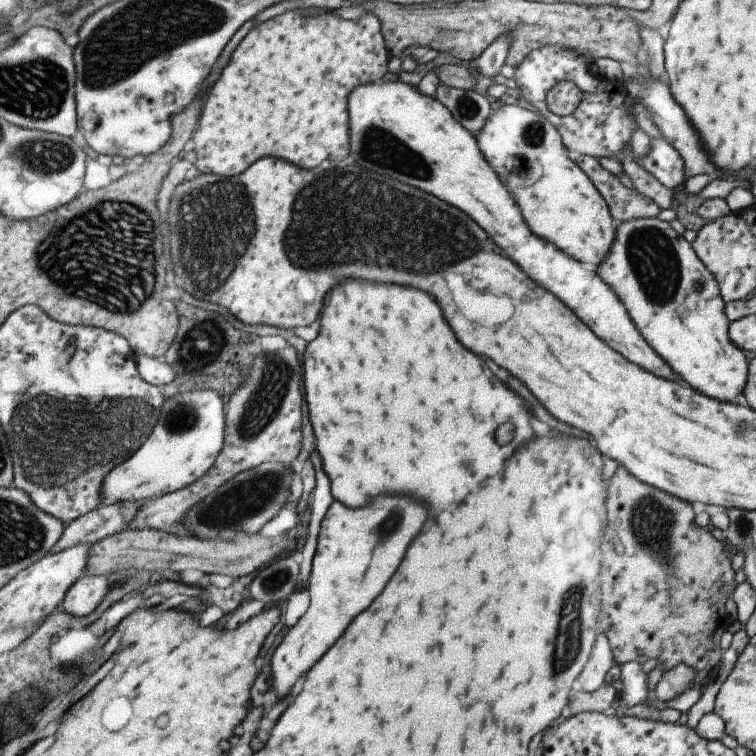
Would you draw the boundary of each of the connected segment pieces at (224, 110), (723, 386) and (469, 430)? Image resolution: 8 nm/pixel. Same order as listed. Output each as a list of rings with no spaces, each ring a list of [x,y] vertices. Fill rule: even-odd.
[[[313,8],[315,9],[318,14],[313,16],[307,15],[302,16],[298,12],[300,10],[294,10],[294,11],[285,11],[283,14],[274,16],[261,24],[255,26],[254,28],[251,28],[249,32],[241,39],[241,41],[237,44],[237,46],[234,48],[234,50],[231,52],[228,61],[226,65],[222,68],[218,78],[213,83],[212,87],[208,90],[208,95],[205,100],[205,102],[202,104],[200,114],[198,116],[198,121],[196,122],[196,127],[194,128],[194,131],[191,135],[191,142],[192,142],[192,150],[190,153],[194,153],[194,161],[192,164],[196,167],[196,169],[200,173],[209,173],[209,174],[216,174],[221,175],[222,177],[230,177],[235,176],[236,174],[239,174],[242,170],[245,170],[247,166],[253,162],[253,160],[257,160],[257,158],[261,158],[261,156],[273,156],[273,158],[277,158],[279,160],[283,160],[283,162],[288,162],[291,164],[294,164],[295,166],[298,166],[299,168],[309,170],[311,168],[315,168],[315,166],[319,166],[323,160],[330,160],[335,161],[337,159],[343,159],[347,158],[349,152],[350,152],[350,146],[349,146],[349,136],[348,136],[348,116],[346,111],[346,98],[347,94],[349,94],[349,91],[359,83],[366,83],[371,81],[381,81],[382,76],[387,71],[386,68],[386,62],[390,58],[390,54],[388,50],[385,48],[384,40],[382,39],[381,33],[380,33],[380,26],[378,23],[378,20],[376,19],[375,15],[365,15],[361,18],[355,19],[354,21],[348,21],[345,19],[340,19],[339,17],[336,17],[332,14],[332,10],[327,9],[319,9],[319,8]]]
[[[647,217],[616,223],[609,250],[596,268],[597,276],[615,293],[643,340],[681,380],[701,394],[723,402],[731,402],[735,396],[741,396],[747,362],[741,349],[728,337],[730,322],[717,283],[709,269],[697,258],[692,246],[667,221]]]
[[[363,280],[337,282],[323,296],[317,338],[305,346],[300,363],[303,368],[303,398],[309,410],[309,422],[313,426],[315,448],[321,454],[322,469],[331,482],[333,498],[345,504],[347,508],[363,506],[377,494],[387,494],[387,492],[389,494],[411,494],[415,498],[421,498],[421,502],[425,502],[435,516],[445,514],[447,518],[453,512],[453,506],[457,506],[465,498],[465,494],[483,480],[483,472],[489,472],[489,468],[499,468],[499,464],[517,446],[521,446],[533,436],[533,430],[527,422],[527,408],[523,400],[511,390],[507,390],[503,384],[499,384],[499,380],[489,372],[489,368],[479,356],[475,356],[473,352],[469,352],[457,342],[447,322],[443,320],[443,314],[437,302],[429,294],[415,290],[415,288],[397,286],[397,284],[381,284],[381,282],[363,282]],[[503,424],[511,426],[513,436],[509,442],[499,444],[495,440],[495,430]]]

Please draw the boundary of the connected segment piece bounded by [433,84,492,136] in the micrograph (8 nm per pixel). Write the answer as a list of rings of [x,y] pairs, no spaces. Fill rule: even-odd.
[[[438,84],[433,97],[444,104],[453,118],[473,136],[492,110],[481,93],[469,89]]]

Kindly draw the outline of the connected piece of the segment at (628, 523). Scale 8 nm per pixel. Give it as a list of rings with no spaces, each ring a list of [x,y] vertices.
[[[621,466],[607,480],[605,506],[602,613],[597,630],[607,638],[615,665],[641,659],[641,656],[646,660],[655,658],[663,674],[677,663],[685,663],[694,672],[689,689],[701,692],[717,676],[721,654],[719,638],[733,621],[723,609],[725,600],[732,596],[736,587],[727,548],[716,541],[705,527],[694,523],[690,503],[635,480]]]

